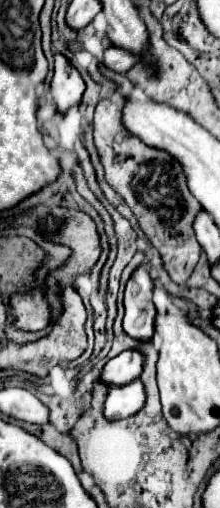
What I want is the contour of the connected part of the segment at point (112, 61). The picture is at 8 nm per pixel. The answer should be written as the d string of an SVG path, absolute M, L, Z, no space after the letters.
M107 47L103 53L103 65L115 73L129 71L135 63L139 63L139 57L135 53L127 53L127 49L119 47Z

